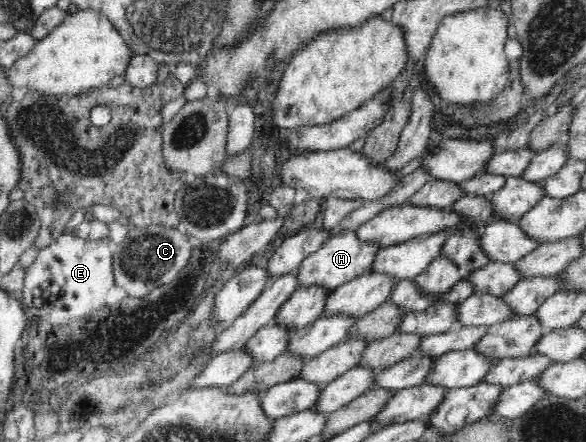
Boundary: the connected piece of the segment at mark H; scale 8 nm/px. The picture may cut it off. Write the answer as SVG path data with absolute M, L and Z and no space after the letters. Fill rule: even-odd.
M341 229L333 239L325 242L315 253L308 255L301 263L299 270L299 285L310 286L319 284L331 290L342 286L362 273L368 272L375 255L379 253L381 244L375 240L363 240L353 229Z

